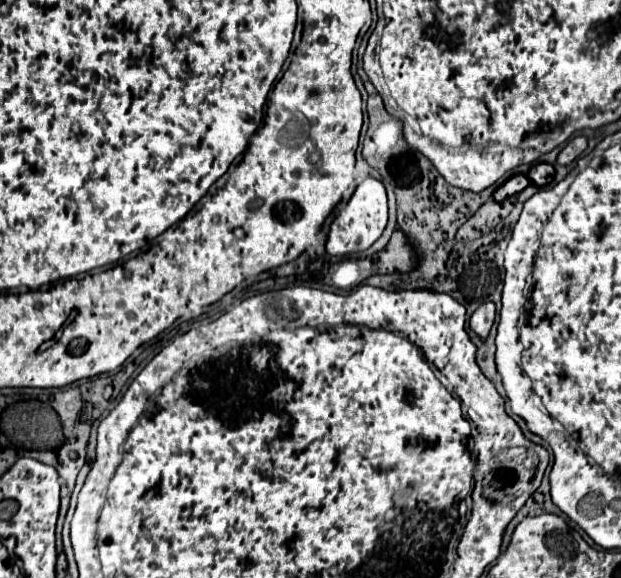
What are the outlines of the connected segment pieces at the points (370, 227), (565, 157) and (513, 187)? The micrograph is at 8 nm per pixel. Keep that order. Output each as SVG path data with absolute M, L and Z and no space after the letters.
M364 179L354 195L350 197L350 201L346 203L346 207L334 217L328 237L326 237L326 253L330 255L350 255L350 253L358 253L368 249L384 231L388 221L388 199L386 199L386 189L378 179Z
M584 135L574 137L574 139L560 151L558 163L560 163L560 165L570 165L574 159L580 157L580 153L582 153L586 147L588 147L588 139L586 139Z
M512 175L506 183L502 183L502 185L494 191L494 199L504 201L506 197L520 193L520 191L522 191L522 189L526 189L528 185L530 185L530 179L528 179L526 175Z

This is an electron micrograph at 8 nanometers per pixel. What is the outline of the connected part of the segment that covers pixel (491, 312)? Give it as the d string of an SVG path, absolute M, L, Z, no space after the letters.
M486 301L482 303L470 317L470 329L482 339L486 341L488 335L490 335L490 329L494 325L494 319L496 319L496 307L492 301Z

